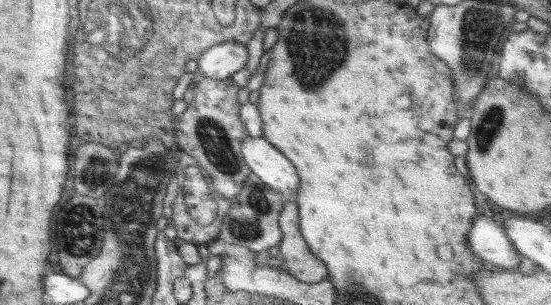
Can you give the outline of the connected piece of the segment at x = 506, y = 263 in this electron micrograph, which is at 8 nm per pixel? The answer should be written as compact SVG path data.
M476 218L474 220L474 224L468 232L468 246L480 260L490 262L498 268L517 269L518 262L520 262L519 252L505 235L504 228L498 222L490 220L490 218Z

